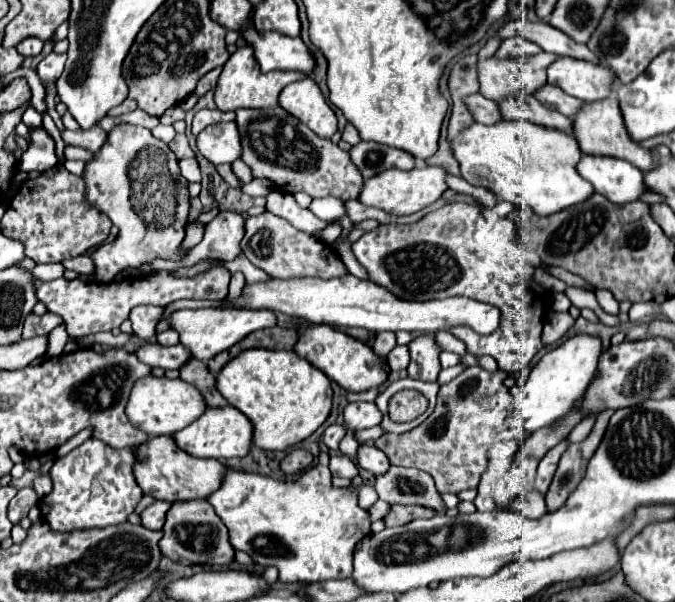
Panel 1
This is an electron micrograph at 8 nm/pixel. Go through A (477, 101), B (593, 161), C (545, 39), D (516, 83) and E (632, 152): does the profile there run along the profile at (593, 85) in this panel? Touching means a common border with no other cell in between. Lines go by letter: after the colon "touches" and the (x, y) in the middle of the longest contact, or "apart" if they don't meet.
A: apart
B: apart
C: touches (578, 59)
D: touches (548, 67)
E: touches (600, 99)

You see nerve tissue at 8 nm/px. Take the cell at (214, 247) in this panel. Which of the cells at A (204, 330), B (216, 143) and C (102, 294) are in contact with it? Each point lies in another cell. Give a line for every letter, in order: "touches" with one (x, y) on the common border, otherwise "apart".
A: apart
B: apart
C: touches (129, 278)

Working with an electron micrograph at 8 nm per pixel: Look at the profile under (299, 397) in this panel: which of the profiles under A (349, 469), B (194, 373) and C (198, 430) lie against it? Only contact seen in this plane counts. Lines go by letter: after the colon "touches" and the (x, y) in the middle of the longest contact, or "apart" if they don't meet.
A: apart
B: touches (220, 392)
C: touches (248, 420)

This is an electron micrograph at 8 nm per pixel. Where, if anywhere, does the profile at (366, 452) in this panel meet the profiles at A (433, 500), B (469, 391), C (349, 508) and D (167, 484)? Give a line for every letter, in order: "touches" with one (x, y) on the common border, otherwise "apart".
A: touches (385, 472)
B: touches (384, 454)
C: apart
D: apart

